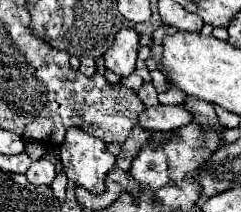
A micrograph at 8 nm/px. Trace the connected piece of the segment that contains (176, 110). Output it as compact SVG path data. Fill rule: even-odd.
M182 105L146 107L138 117L140 127L144 127L148 131L162 131L162 133L176 131L176 129L188 125L190 121L192 121L190 113Z

